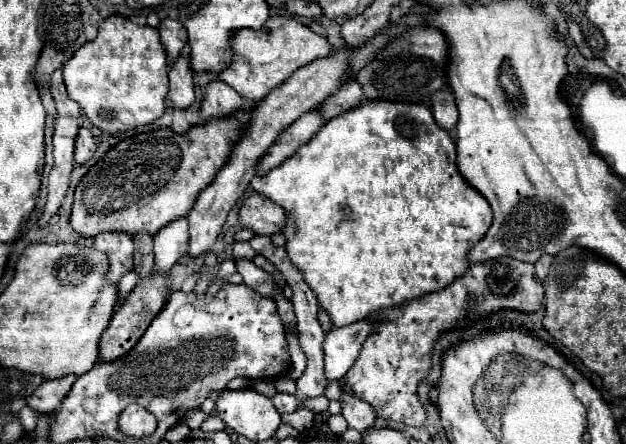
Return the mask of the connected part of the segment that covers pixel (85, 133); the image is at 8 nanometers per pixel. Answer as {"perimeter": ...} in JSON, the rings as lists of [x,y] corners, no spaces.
{"perimeter":[[[81,127],[79,135],[77,135],[77,143],[75,143],[75,161],[77,161],[77,165],[85,165],[93,157],[95,149],[97,149],[95,137],[89,133],[89,129]]]}

